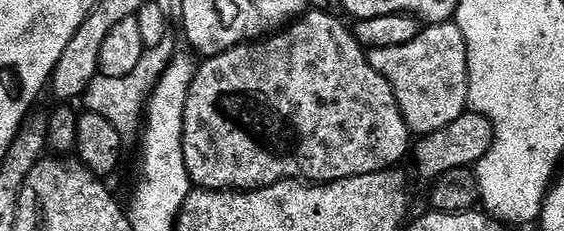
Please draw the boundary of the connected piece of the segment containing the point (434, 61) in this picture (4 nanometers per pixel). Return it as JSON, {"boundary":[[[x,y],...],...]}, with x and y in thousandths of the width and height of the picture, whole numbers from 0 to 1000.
{"boundary":[[[766,100],[752,121],[738,169],[709,203],[672,203],[654,238],[661,299],[693,359],[723,550],[743,593],[789,558],[832,463],[828,182],[812,100]]]}

